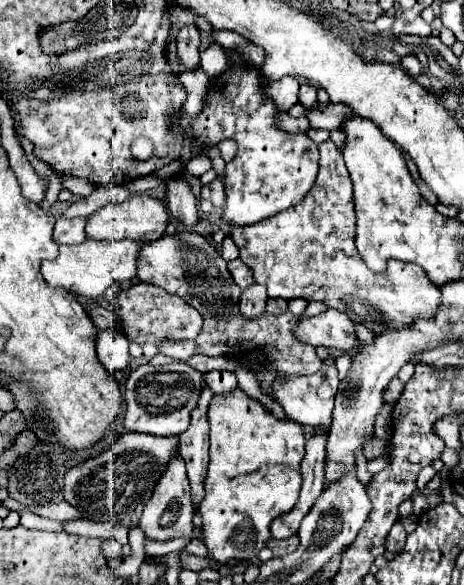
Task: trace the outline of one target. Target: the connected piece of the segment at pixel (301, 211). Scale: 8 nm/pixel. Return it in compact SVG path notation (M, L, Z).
M317 187L317 197L313 189L301 203L297 203L297 207L281 211L281 215L275 215L269 221L265 219L265 223L257 223L257 227L237 227L237 231L231 227L229 231L231 239L239 247L239 259L251 269L255 283L267 287L269 297L279 297L285 301L295 297L319 301L329 309L347 313L351 319L359 319L361 323L381 323L383 331L371 329L375 335L385 333L387 327L399 331L413 325L417 319L431 319L437 315L441 305L441 289L415 263L389 261L385 273L373 273L355 247L353 199L325 199L325 189Z

